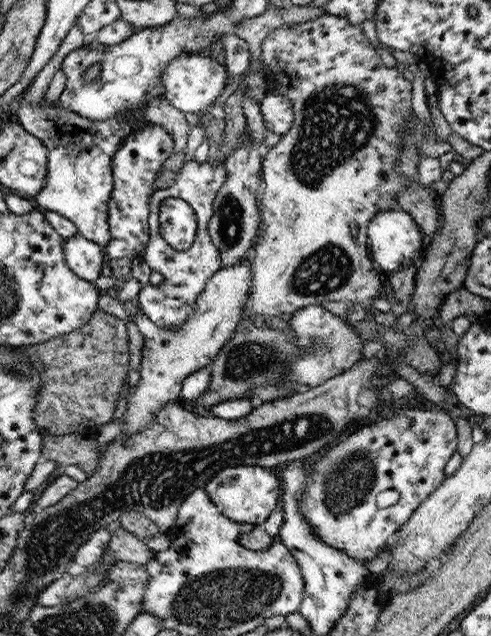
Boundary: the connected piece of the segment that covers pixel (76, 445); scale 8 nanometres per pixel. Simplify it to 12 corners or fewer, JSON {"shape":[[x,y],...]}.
{"shape":[[42,434],[40,460],[78,468],[89,478],[100,457],[96,441]]}

